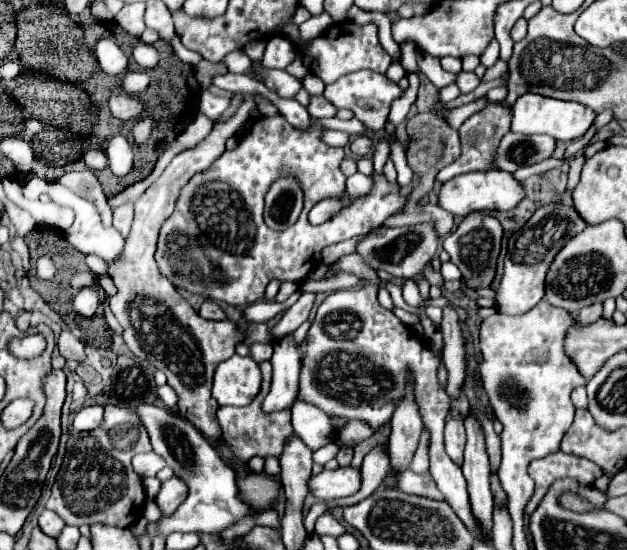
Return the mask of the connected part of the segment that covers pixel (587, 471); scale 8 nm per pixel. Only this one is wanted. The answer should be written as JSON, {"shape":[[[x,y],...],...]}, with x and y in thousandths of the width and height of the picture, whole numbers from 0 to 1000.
{"shape":[[[888,822],[885,829],[869,829],[863,836],[850,836],[850,844],[844,847],[844,865],[853,873],[853,895],[837,920],[837,935],[853,931],[856,916],[888,869],[911,865],[933,880],[946,880],[959,862],[962,858],[952,844],[923,829],[904,829],[898,822]]]}

